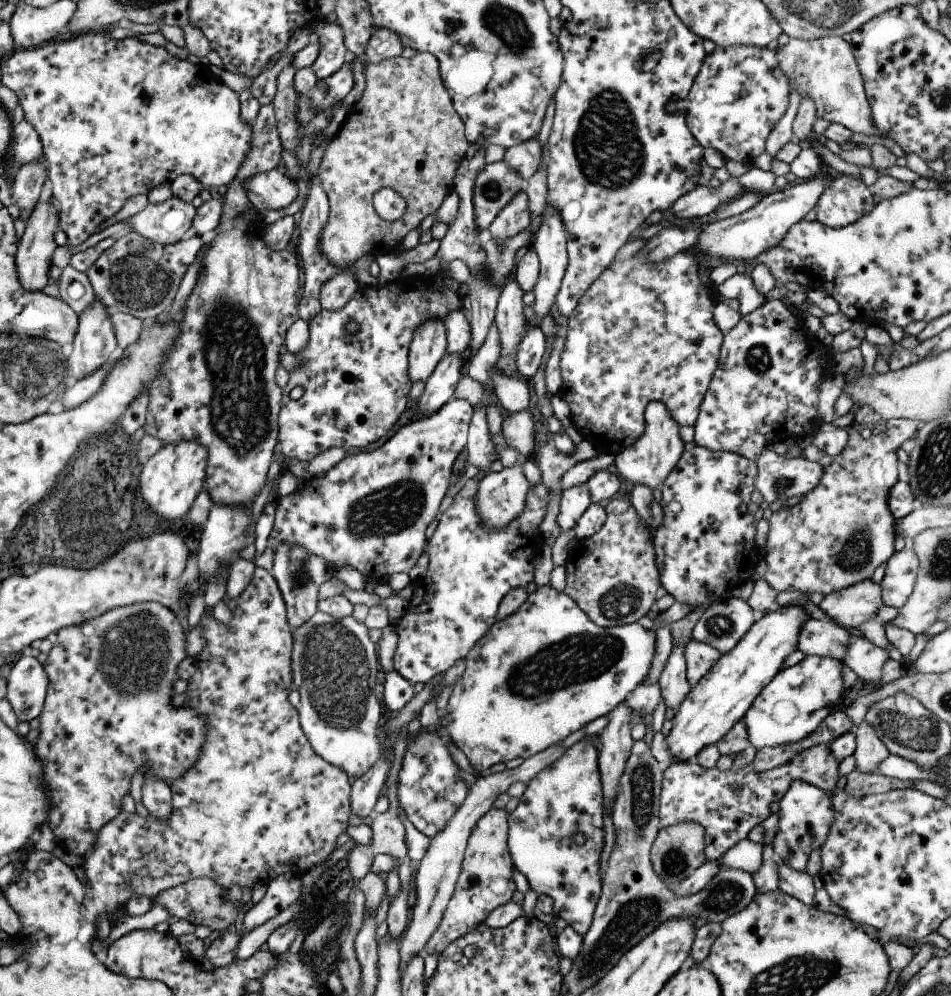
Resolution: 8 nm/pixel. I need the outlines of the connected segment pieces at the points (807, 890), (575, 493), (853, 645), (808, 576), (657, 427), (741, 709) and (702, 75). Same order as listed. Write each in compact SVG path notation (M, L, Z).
M783 862L776 871L779 879L779 889L796 898L800 903L814 906L813 894L815 894L815 888L813 887L813 878L807 872L793 870Z
M578 484L563 489L558 502L557 524L561 531L571 530L577 519L585 512L591 503L590 494L586 484Z
M850 635L850 644L847 647L843 665L852 670L857 678L871 684L874 690L882 682L880 680L881 666L888 659L887 652L877 648L863 637Z
M907 419L885 420L885 430L872 436L856 432L857 423L845 428L848 434L843 450L833 457L830 466L823 467L819 484L805 493L801 502L772 512L768 519L768 531L764 561L766 570L761 577L765 584L777 592L797 591L815 600L830 592L870 579L875 568L885 564L894 553L894 518L886 505L888 490L897 482L897 457L895 451L903 440L913 437L917 421Z
M649 401L644 408L644 429L636 441L614 456L614 466L632 485L645 485L651 490L659 488L681 456L684 442L679 438L680 426L672 419L661 401Z
M799 605L777 607L773 612L766 612L750 624L739 642L723 653L695 686L690 687L674 714L669 734L664 738L677 762L693 759L701 748L713 745L743 718L755 697L779 672L783 660L797 649L797 637L807 619L811 618Z
M716 46L711 53L703 57L702 65L682 102L682 105L685 104L683 109L687 128L703 148L713 148L722 154L725 160L750 163L764 151L767 135L786 111L789 88L787 77L778 67L775 50L766 46Z

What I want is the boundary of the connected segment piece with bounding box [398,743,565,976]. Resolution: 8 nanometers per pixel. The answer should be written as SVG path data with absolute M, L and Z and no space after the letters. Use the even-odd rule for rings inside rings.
M560 743L548 746L545 750L523 759L523 762L514 769L506 769L499 773L479 776L470 784L465 800L455 811L455 814L445 823L442 831L429 839L429 844L420 865L415 871L415 902L411 908L411 920L398 939L398 969L399 976L405 970L412 956L421 955L429 937L435 932L443 913L446 911L449 899L454 891L454 886L460 873L462 858L467 850L467 842L471 829L483 814L492 806L498 794L505 792L510 785L515 783L525 784L530 781L540 770L555 762L563 753L564 748Z

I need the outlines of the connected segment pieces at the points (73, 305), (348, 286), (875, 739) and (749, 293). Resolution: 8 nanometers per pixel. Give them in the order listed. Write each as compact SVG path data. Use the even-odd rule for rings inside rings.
M69 265L54 273L59 298L78 315L94 301L94 292L87 275Z
M351 272L337 273L321 285L320 305L325 310L338 311L351 300L359 287Z
M864 720L853 727L856 747L852 753L854 770L860 773L875 773L880 762L889 754L876 732Z
M737 274L724 280L721 284L714 287L714 291L720 300L729 298L737 300L737 312L740 316L745 316L759 308L765 300L764 295L759 294L753 286L750 275Z

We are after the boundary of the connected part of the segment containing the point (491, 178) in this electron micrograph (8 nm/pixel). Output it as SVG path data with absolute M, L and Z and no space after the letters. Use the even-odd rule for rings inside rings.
M501 159L494 163L486 164L477 174L472 188L472 205L474 219L478 232L485 236L486 228L493 222L497 213L521 190L525 181L507 163Z

